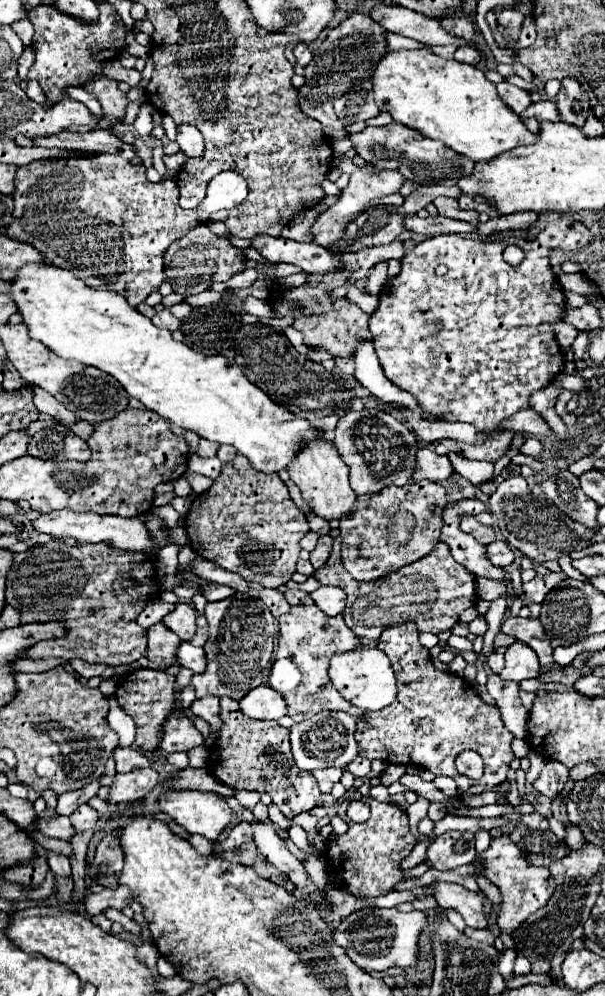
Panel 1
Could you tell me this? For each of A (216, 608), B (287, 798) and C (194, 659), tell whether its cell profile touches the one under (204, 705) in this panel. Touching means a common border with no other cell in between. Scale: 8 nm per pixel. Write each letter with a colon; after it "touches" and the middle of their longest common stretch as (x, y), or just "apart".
A: touches (207, 695)
B: touches (221, 722)
C: apart

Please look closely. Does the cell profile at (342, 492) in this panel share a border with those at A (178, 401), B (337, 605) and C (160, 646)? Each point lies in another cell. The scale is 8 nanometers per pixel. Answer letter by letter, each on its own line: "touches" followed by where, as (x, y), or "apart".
A: touches (300, 450)
B: apart
C: apart

